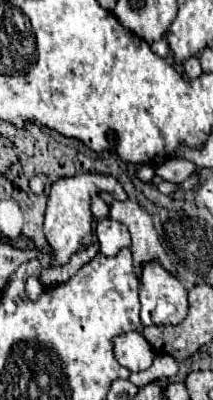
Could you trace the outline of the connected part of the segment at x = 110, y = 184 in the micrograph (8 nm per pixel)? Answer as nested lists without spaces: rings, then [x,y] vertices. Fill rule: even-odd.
[[[82,172],[76,176],[64,176],[58,178],[52,184],[50,196],[48,196],[48,208],[46,208],[46,220],[44,220],[44,234],[48,244],[54,250],[54,264],[66,264],[68,258],[78,252],[82,246],[90,246],[93,242],[94,220],[91,212],[91,200],[100,192],[110,192],[116,200],[126,200],[126,192],[120,186],[120,182],[112,174],[90,174]]]

